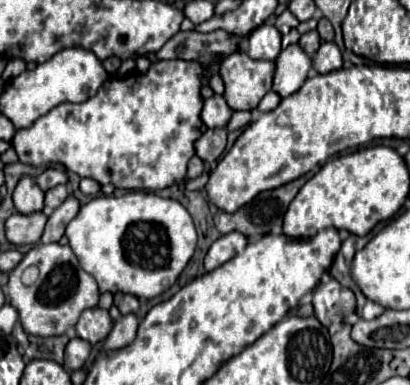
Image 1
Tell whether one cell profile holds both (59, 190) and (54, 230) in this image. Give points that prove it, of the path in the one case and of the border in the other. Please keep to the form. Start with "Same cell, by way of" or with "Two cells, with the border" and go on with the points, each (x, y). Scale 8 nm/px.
Two cells, with the border (49, 212), (51, 210), (57, 209), (69, 197), (69, 194), (71, 192)

